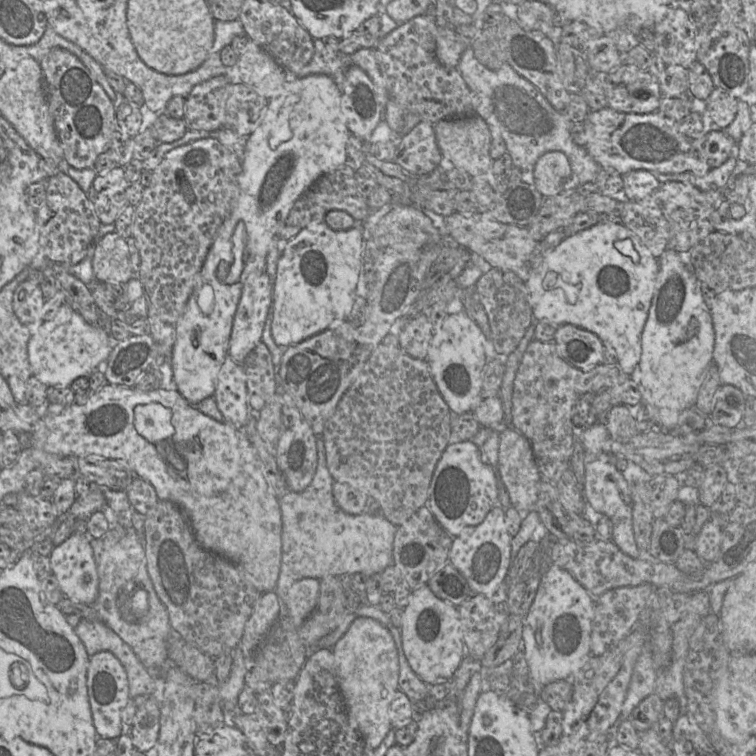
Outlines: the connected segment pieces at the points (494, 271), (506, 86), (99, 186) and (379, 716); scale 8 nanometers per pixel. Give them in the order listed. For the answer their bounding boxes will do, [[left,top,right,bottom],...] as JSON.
[[474,267,535,357],[457,45,601,185],[87,166,129,224],[332,617,399,749]]

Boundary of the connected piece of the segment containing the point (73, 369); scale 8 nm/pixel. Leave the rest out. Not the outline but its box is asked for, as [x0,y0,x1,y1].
[28,302,112,387]

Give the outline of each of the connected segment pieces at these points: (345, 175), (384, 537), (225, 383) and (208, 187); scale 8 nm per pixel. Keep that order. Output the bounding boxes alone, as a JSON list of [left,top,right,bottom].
[[279,162,370,242],[273,436,397,606],[214,355,250,429],[132,138,242,325]]

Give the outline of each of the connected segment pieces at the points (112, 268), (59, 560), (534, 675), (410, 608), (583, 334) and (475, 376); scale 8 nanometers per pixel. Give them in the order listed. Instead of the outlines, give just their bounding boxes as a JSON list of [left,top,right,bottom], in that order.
[[93,232,136,283],[50,534,99,605],[522,564,594,696],[402,585,465,685],[556,324,605,370],[426,310,486,414]]

